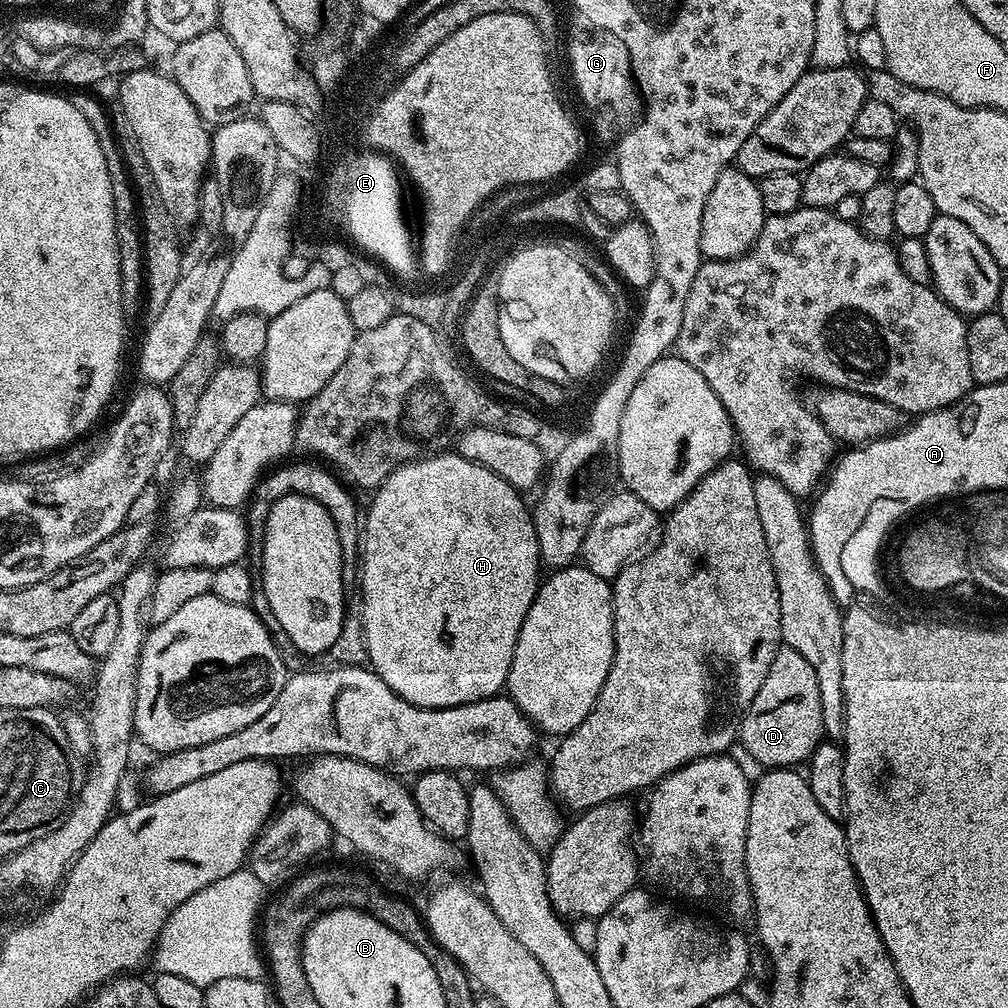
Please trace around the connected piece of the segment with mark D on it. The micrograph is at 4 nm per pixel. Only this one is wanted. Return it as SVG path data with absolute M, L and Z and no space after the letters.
M782 646L774 654L774 662L770 662L770 670L766 670L766 678L762 678L762 686L758 686L758 694L754 694L754 702L750 702L744 717L740 719L739 747L745 748L765 769L771 770L803 765L825 736L822 699L814 667L810 666L806 658L796 650Z

